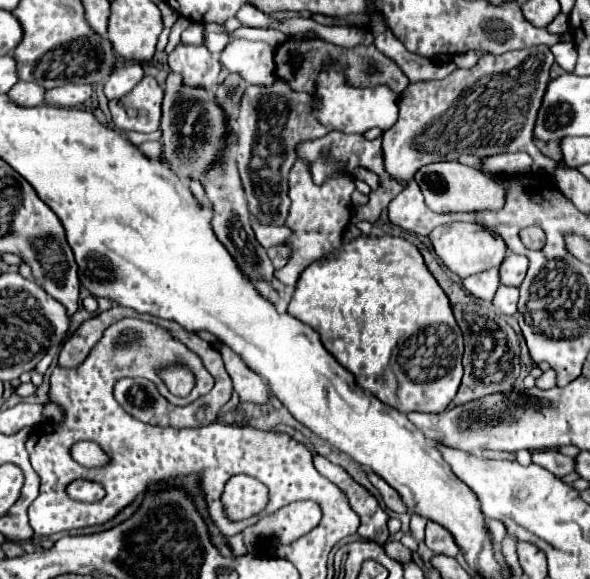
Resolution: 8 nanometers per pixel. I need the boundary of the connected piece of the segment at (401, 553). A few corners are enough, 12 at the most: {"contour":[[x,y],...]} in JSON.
{"contour":[[395,541],[384,547],[389,557],[401,563],[412,559],[408,548],[395,548]]}

